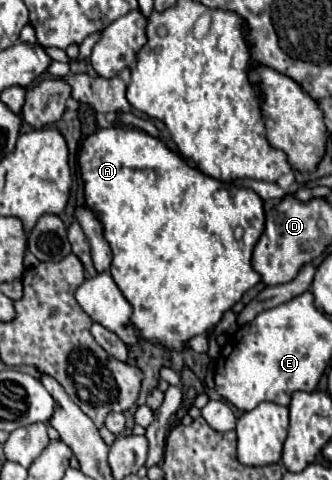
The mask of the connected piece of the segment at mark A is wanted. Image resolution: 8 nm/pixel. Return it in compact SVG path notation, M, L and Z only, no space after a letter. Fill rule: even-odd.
M113 125L113 127L107 127L107 129L99 129L95 133L91 133L83 145L81 145L81 153L79 153L79 169L81 169L81 179L85 183L85 203L87 207L97 215L97 219L101 221L103 225L103 235L113 251L113 263L111 263L111 275L117 283L117 287L121 289L121 293L125 295L125 299L131 303L133 307L133 315L131 315L131 321L133 325L141 331L141 335L147 339L147 341L157 341L161 343L165 349L185 349L185 343L195 337L195 335L201 335L201 333L207 333L209 329L213 329L219 319L223 317L223 313L227 309L231 309L239 299L241 295L253 287L255 283L259 283L259 273L255 273L255 269L251 267L251 253L253 253L253 247L257 243L257 239L261 237L263 229L265 229L265 211L263 211L263 199L253 191L253 189L247 189L247 187L235 187L231 183L225 183L225 181L217 181L213 177L207 177L203 175L201 171L189 167L183 157L179 157L179 153L175 153L173 149L169 149L161 139L145 133L145 131L139 131L139 129L129 129L129 127L123 127L123 125ZM241 225L245 229L241 241L237 243L237 239L233 237L233 229Z

